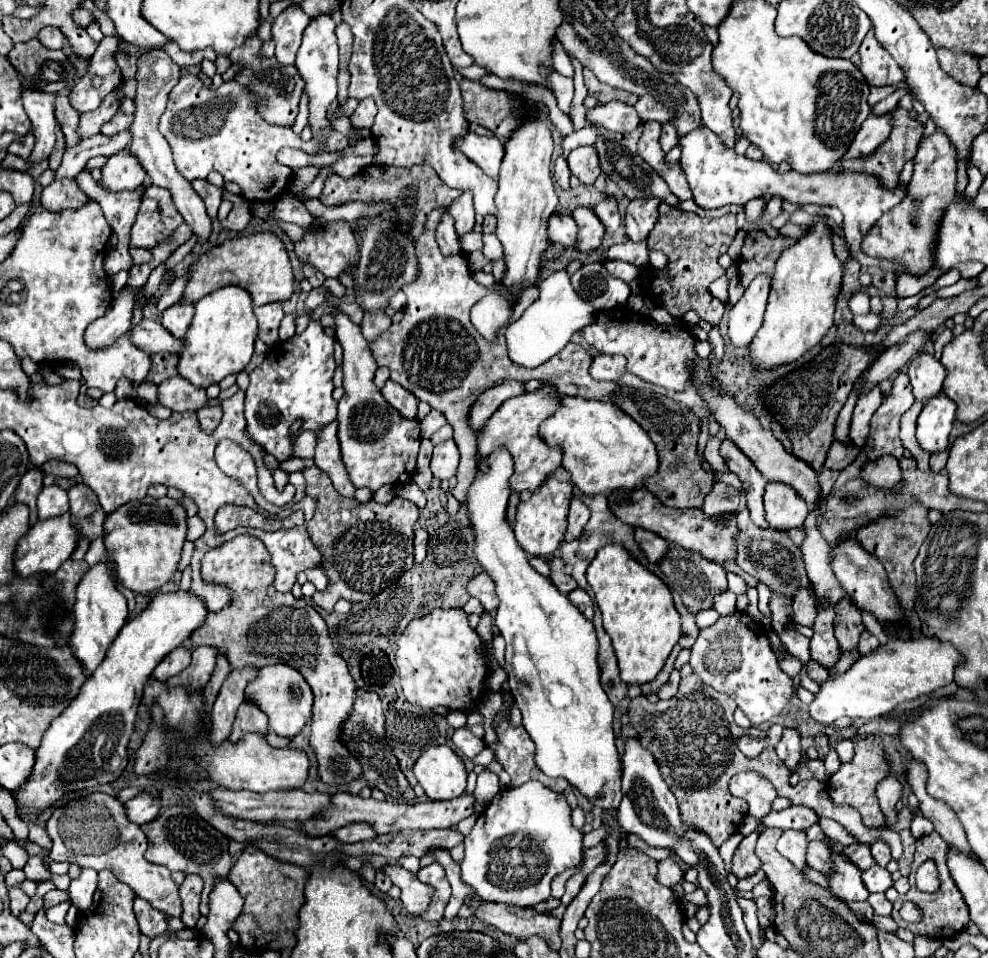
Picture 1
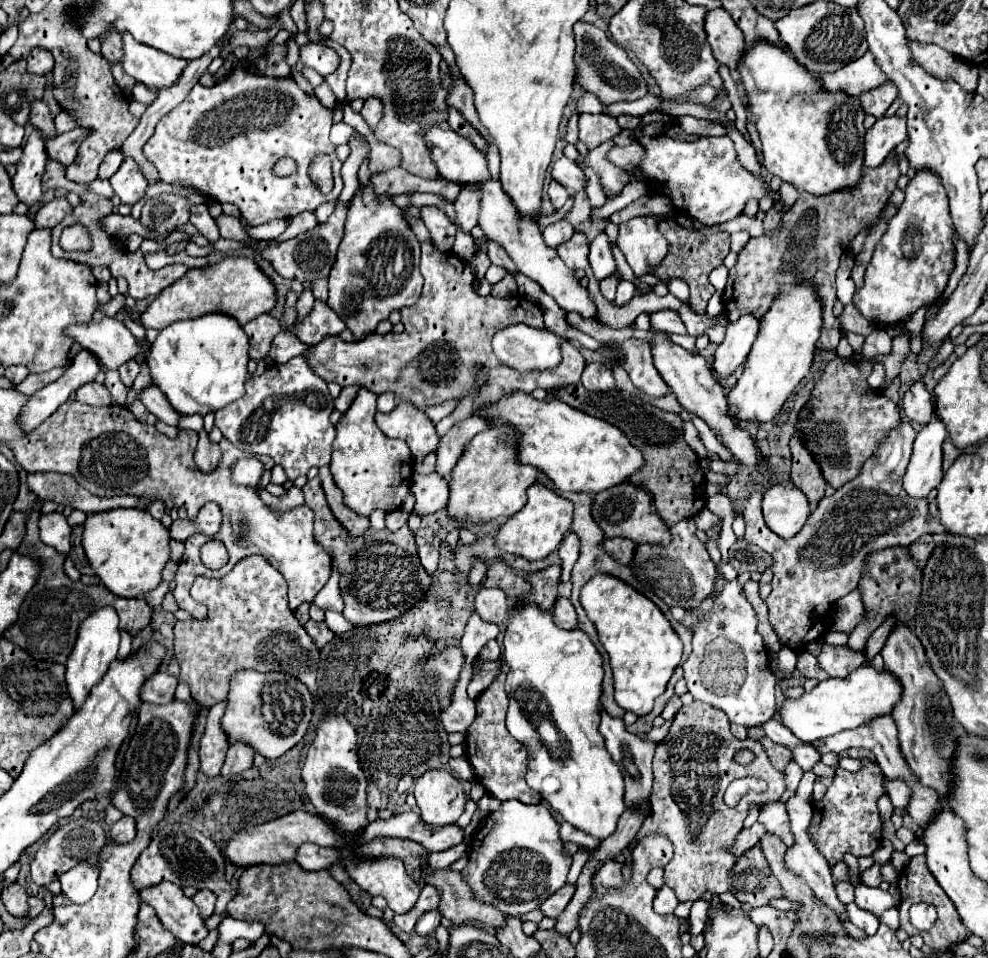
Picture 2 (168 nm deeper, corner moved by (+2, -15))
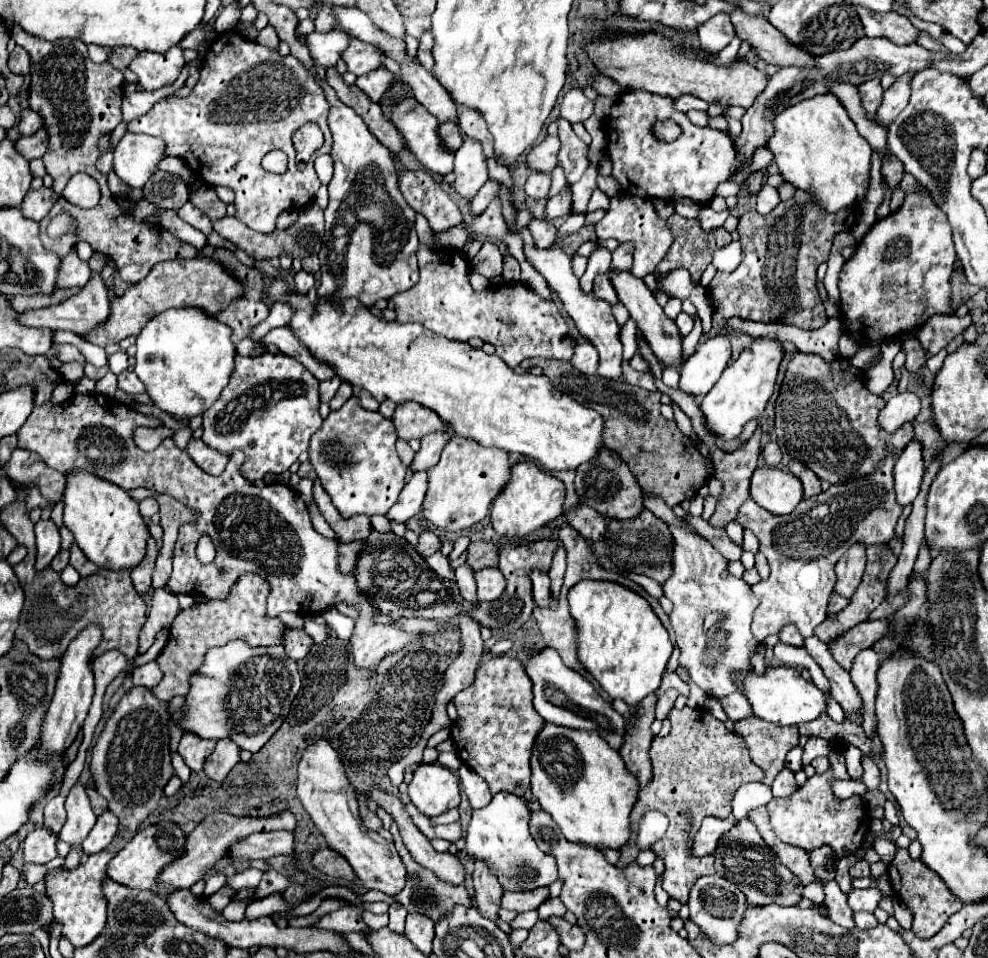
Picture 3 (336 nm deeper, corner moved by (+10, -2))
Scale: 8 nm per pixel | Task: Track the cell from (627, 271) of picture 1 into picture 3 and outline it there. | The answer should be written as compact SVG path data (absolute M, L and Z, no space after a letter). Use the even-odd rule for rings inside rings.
M605 273L595 277L593 293L595 293L599 299L605 299L607 303L617 303L617 295L615 295L615 289L613 289L613 285L611 285L611 279L609 279L609 275L605 275Z

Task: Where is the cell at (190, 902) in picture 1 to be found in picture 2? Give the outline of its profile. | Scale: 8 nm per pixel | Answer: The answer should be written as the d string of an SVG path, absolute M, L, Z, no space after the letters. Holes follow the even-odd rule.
M201 890L193 896L193 902L197 904L203 920L207 920L213 912L215 912L215 902L217 902L217 896L211 892L211 890Z

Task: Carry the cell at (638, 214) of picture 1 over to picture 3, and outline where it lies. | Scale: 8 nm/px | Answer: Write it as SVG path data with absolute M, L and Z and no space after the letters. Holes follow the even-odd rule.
M615 195L611 199L609 211L605 213L605 217L595 225L595 233L597 239L619 239L623 243L633 243L635 251L633 251L633 269L631 273L635 277L645 277L647 273L653 273L657 263L665 257L667 249L673 243L673 235L667 227L665 219L659 219L653 211L653 205L649 199L641 199L641 197L631 197L631 195Z

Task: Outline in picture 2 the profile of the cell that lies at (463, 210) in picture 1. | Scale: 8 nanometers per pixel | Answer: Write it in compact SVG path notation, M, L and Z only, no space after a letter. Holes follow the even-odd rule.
M465 186L459 194L459 198L455 200L455 210L457 210L457 224L463 230L471 230L477 224L479 218L479 188L469 188Z

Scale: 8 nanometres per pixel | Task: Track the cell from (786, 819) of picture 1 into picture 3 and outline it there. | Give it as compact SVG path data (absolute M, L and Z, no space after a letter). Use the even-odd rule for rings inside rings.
M705 817L703 825L699 829L699 833L695 835L695 843L693 843L693 855L695 857L703 857L703 855L711 855L719 843L719 837L725 835L727 831L731 831L731 827L735 827L735 819L727 817L727 819L719 819L719 817Z

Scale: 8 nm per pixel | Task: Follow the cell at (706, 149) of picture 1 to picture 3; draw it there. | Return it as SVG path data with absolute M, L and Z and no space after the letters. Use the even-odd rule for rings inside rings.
M627 91L617 99L611 107L611 115L605 119L605 133L609 137L607 155L613 163L613 177L619 181L621 191L627 195L637 195L643 199L665 199L665 201L677 201L677 199L691 199L695 203L709 203L715 197L715 189L719 183L727 181L737 169L739 159L733 141L727 133L711 127L697 127L693 125L685 113L673 109L673 99L647 93L647 91ZM657 121L673 121L681 127L681 135L673 143L665 143L653 135L653 125Z

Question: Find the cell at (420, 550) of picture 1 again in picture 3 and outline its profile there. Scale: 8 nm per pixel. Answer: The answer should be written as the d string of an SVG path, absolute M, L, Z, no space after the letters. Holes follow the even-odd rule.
M425 531L425 533L421 533L421 535L419 535L417 551L419 551L419 555L421 555L421 557L429 557L429 555L433 555L439 547L441 547L441 541L439 541L439 537L437 537L435 533Z

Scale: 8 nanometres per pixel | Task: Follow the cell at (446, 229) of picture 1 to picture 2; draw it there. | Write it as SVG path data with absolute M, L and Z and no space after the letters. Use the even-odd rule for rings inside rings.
M423 206L421 208L421 218L427 226L427 230L431 232L431 238L435 242L435 246L445 252L447 248L453 248L455 242L455 226L453 222L445 216L443 210L439 210L437 206Z

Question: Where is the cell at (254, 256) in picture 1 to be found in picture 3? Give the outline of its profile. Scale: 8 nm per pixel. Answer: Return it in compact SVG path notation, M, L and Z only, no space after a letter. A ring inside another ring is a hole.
M211 257L163 261L163 263L157 263L143 281L131 285L121 297L115 297L111 301L113 313L109 321L97 327L91 335L87 335L87 341L99 347L105 347L109 343L119 343L121 339L129 335L139 335L139 331L145 327L145 323L151 317L171 307L199 307L211 315L217 315L219 311L227 309L233 299L243 297L243 293L245 293L243 283L237 277L229 275L223 263Z

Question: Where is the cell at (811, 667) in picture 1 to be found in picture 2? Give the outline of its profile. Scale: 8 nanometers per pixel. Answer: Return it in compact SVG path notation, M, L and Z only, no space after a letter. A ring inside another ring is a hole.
M803 650L799 654L799 658L797 658L797 670L801 670L805 678L819 678L819 680L827 680L829 678L827 672L821 670L817 658L811 652L807 652L807 650Z

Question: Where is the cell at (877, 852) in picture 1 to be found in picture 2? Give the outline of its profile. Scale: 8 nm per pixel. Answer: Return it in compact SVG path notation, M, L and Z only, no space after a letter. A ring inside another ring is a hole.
M875 864L875 866L871 866L869 870L861 872L861 884L863 884L863 886L879 886L879 884L881 884L879 864Z

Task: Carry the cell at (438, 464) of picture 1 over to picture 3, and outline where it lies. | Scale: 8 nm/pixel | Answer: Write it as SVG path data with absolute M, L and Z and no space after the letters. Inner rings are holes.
M415 471L411 481L399 493L397 503L389 509L387 517L393 521L399 521L399 523L407 523L407 519L411 519L415 513L421 511L425 493L427 493L427 473Z

